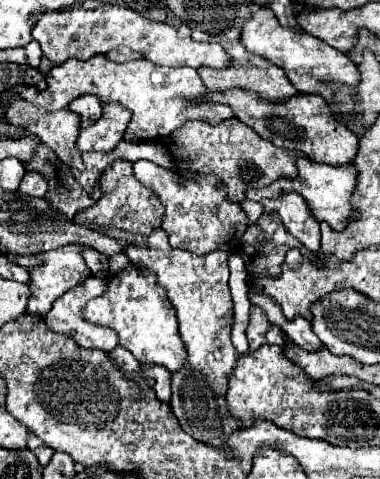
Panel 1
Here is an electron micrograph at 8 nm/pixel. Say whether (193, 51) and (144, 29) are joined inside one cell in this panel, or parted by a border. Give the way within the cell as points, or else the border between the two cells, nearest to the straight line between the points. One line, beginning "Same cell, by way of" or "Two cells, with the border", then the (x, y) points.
Same cell, by way of (169, 39)

